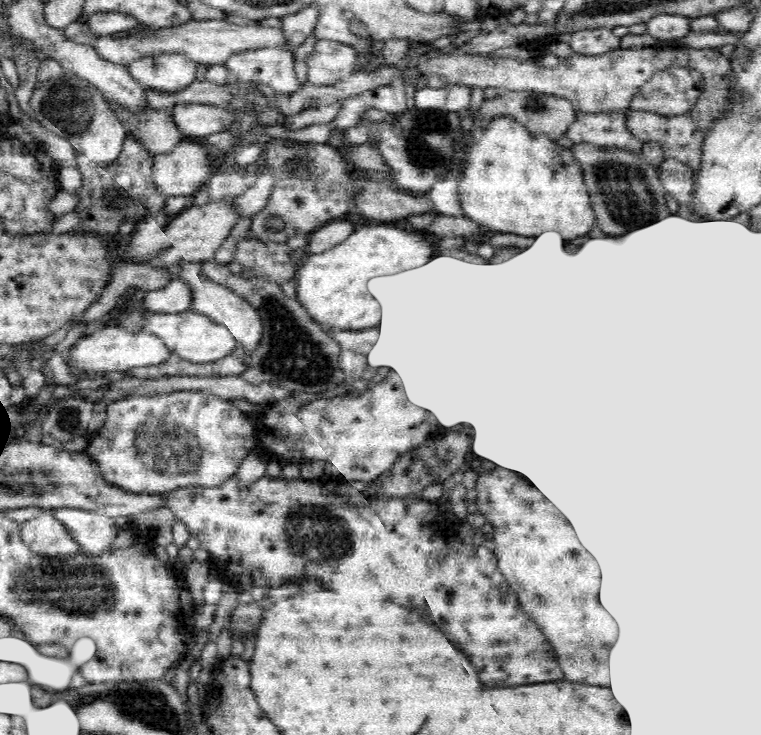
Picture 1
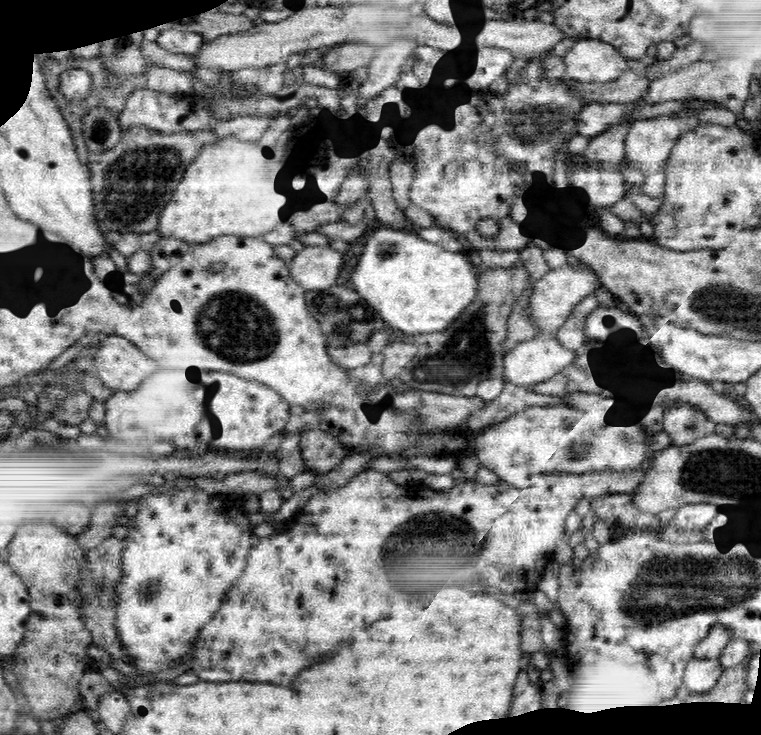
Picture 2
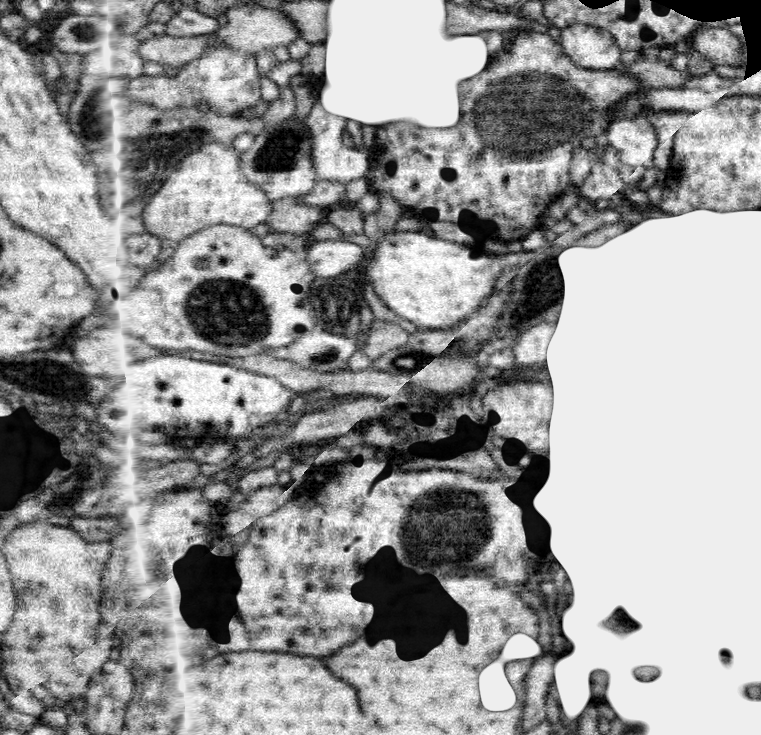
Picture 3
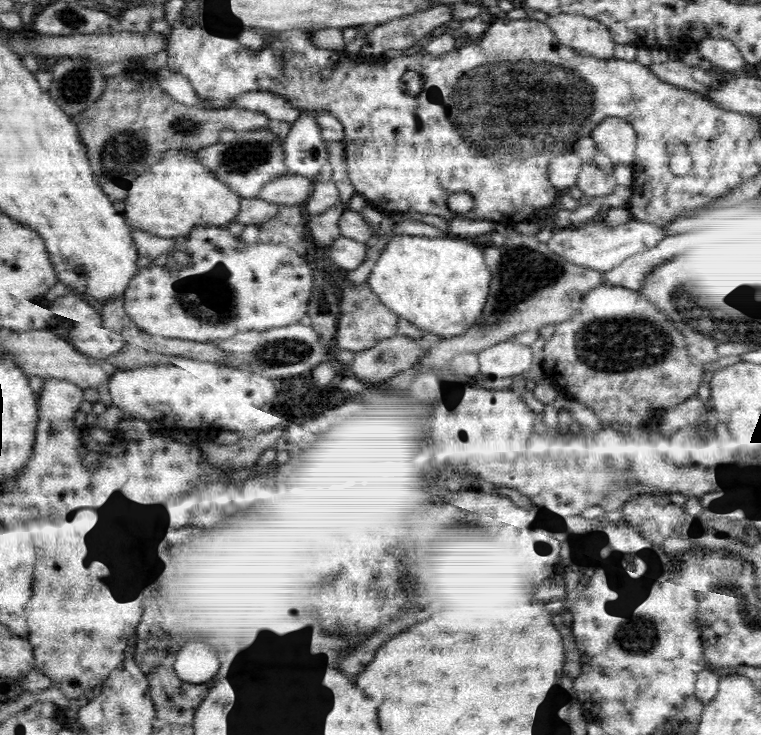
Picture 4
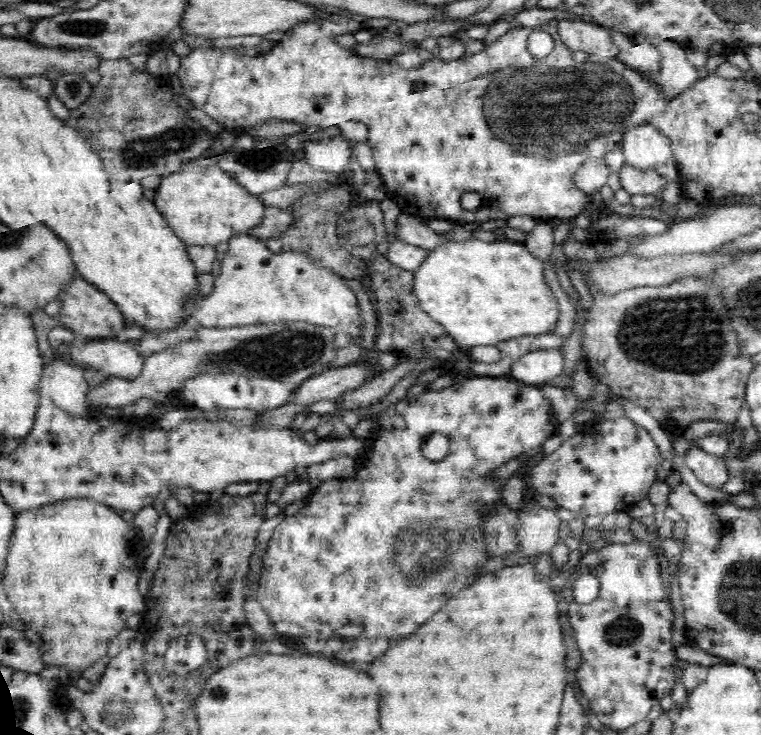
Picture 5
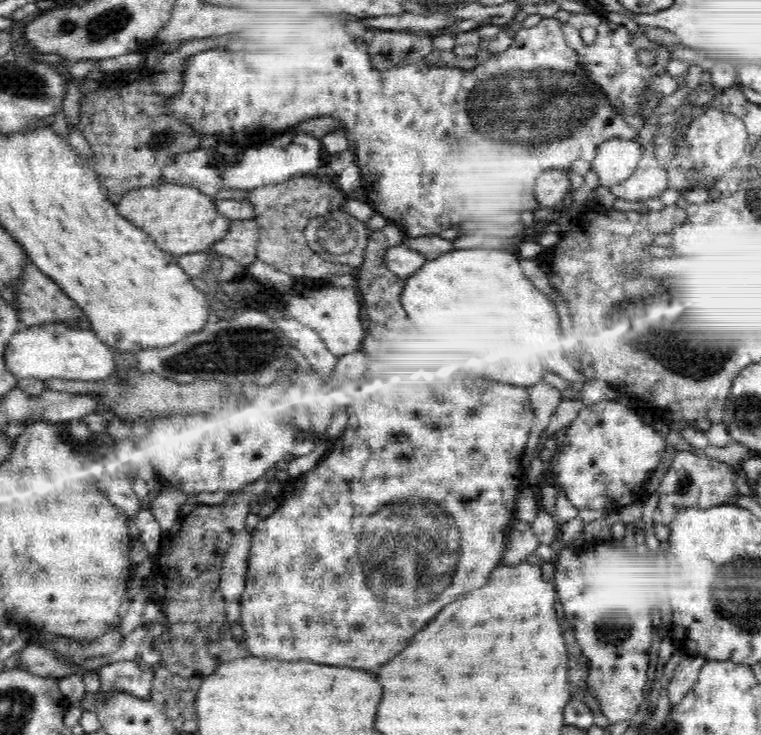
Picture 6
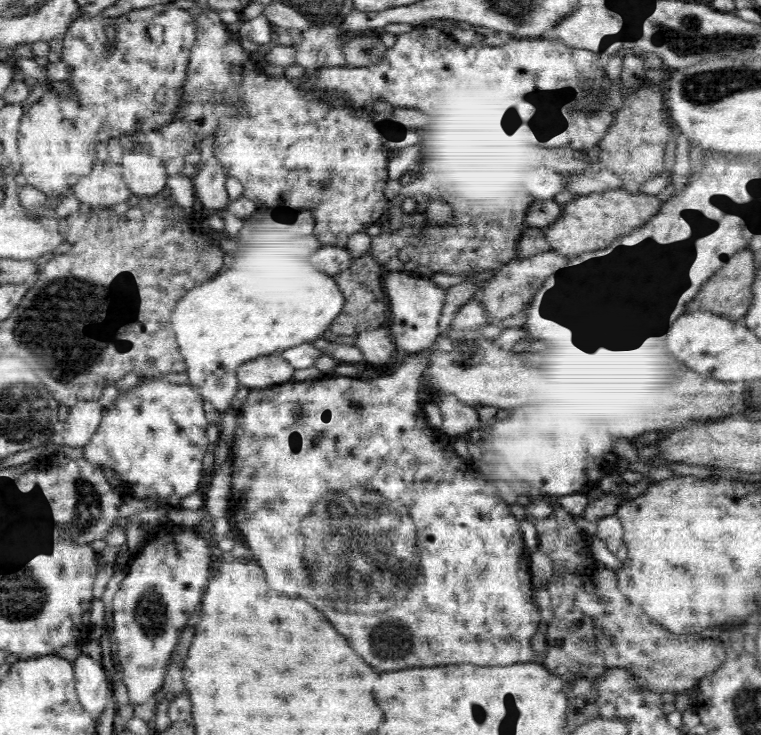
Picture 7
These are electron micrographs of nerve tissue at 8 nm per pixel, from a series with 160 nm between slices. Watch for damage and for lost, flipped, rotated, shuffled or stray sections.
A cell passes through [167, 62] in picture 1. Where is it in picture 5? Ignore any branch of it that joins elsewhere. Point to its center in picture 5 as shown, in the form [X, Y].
[639, 55]

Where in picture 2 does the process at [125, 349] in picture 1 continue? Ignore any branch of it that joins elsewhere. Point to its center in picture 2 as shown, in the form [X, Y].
[719, 359]

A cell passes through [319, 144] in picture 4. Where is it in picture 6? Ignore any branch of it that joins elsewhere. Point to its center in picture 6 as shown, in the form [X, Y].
[294, 152]

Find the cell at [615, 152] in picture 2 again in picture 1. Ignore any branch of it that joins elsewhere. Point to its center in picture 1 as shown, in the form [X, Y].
[155, 130]

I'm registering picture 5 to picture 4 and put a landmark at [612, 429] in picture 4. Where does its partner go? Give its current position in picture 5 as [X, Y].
[649, 428]

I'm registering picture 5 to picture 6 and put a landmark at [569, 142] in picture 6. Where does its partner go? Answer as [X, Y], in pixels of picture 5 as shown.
[591, 136]

